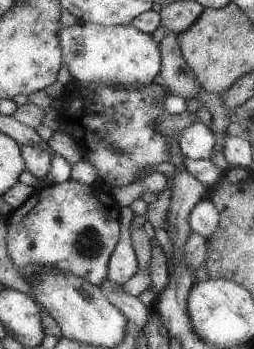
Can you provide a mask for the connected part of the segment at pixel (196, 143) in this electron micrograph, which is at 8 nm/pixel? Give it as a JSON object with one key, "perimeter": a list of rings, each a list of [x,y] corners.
{"perimeter":[[[193,123],[181,133],[180,147],[187,158],[210,159],[214,146],[216,146],[216,136],[206,123]]]}

